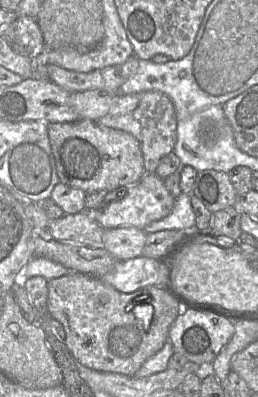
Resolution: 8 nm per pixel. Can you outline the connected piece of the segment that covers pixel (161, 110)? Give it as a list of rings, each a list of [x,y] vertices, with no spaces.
[[[160,91],[118,94],[108,113],[96,121],[99,125],[130,133],[140,143],[147,173],[155,173],[161,160],[174,151],[178,119],[169,96]]]

